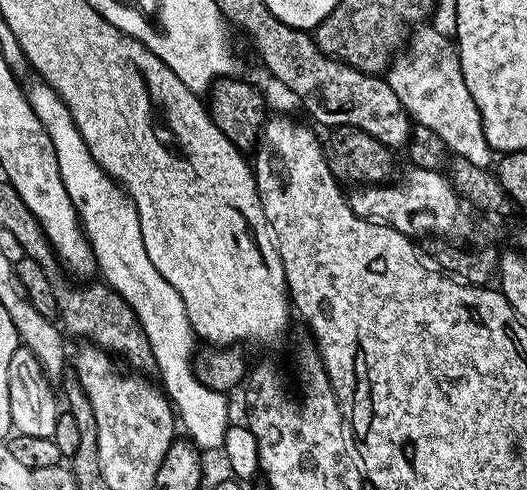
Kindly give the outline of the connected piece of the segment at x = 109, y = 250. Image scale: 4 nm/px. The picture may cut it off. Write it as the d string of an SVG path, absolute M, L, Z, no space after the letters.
M36 84L28 86L29 102L35 115L39 115L47 135L51 135L51 143L55 143L59 175L63 175L67 195L71 195L71 203L75 203L77 220L89 239L89 246L93 248L100 276L105 276L102 277L104 284L111 286L129 304L131 311L135 311L147 335L147 343L151 343L151 355L155 355L155 373L161 376L160 388L171 402L180 428L182 425L189 432L186 433L188 440L201 451L220 450L231 424L226 394L207 387L197 378L193 353L195 334L187 319L187 307L183 307L179 291L175 291L175 287L171 287L171 283L155 271L155 263L151 263L147 255L147 247L143 247L143 231L139 231L135 203L121 184L109 177L99 163L95 163L61 96L50 85Z

